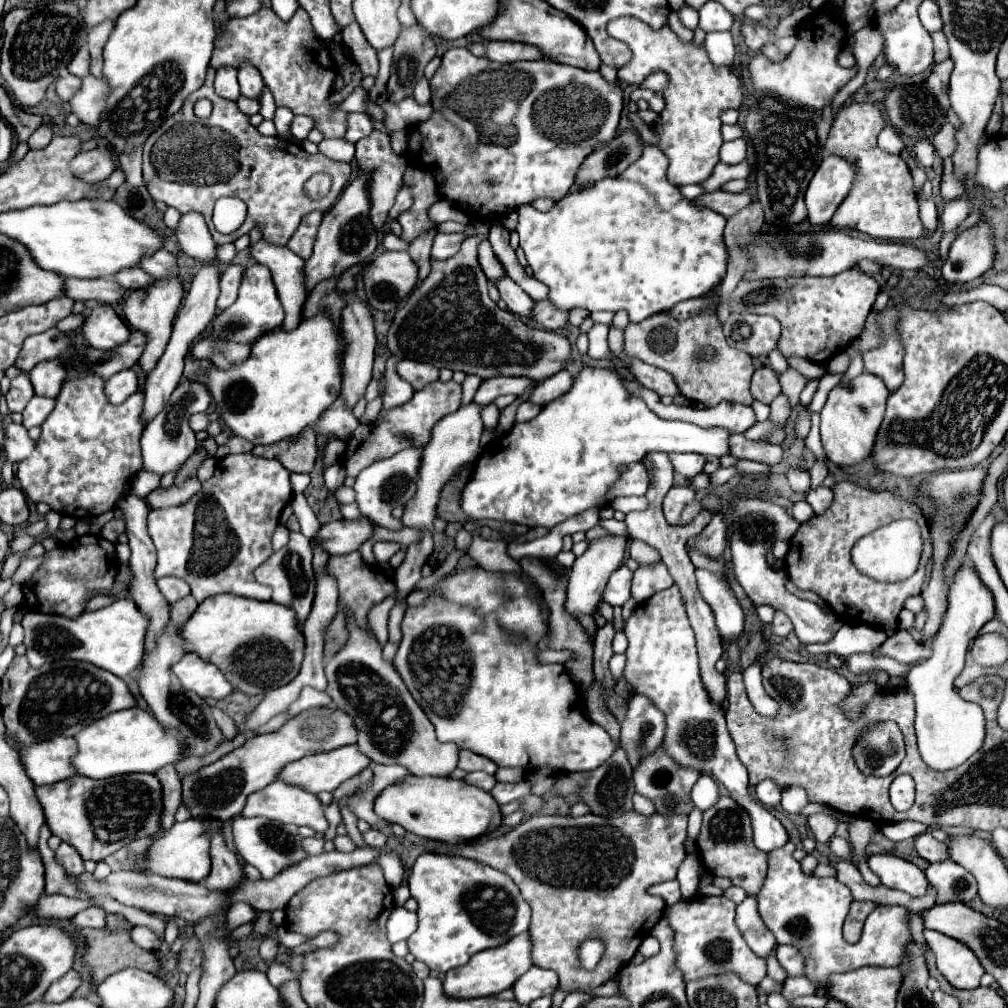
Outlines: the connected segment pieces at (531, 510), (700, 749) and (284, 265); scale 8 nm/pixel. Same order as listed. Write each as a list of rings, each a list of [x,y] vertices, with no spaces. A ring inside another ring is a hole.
[[[584,366],[580,370],[580,374],[574,378],[574,384],[570,388],[568,394],[556,398],[554,402],[546,404],[540,414],[528,422],[522,422],[522,424],[514,424],[514,428],[506,434],[506,436],[500,436],[496,438],[490,446],[484,448],[482,456],[478,458],[476,462],[476,470],[474,470],[474,476],[472,480],[466,484],[464,488],[464,496],[462,496],[462,508],[466,512],[468,518],[474,518],[474,520],[484,520],[484,518],[492,518],[492,520],[510,520],[514,524],[526,524],[530,528],[536,528],[536,526],[544,526],[544,528],[552,528],[560,522],[560,518],[570,518],[570,516],[576,516],[592,506],[596,506],[598,502],[602,502],[606,490],[610,488],[612,482],[616,482],[618,478],[618,466],[622,464],[632,464],[632,462],[640,462],[646,454],[650,452],[694,452],[694,454],[702,454],[702,456],[726,456],[728,454],[728,432],[724,428],[700,428],[696,424],[690,424],[690,422],[678,422],[678,420],[662,420],[660,416],[656,416],[654,412],[650,412],[650,408],[646,408],[646,402],[644,400],[638,400],[638,396],[630,394],[624,386],[624,376],[616,370],[610,370],[610,368],[592,368],[592,366]]]
[[[678,586],[662,590],[648,598],[646,604],[640,604],[628,618],[624,632],[628,636],[624,678],[632,686],[632,692],[650,698],[652,704],[664,712],[666,734],[662,750],[674,762],[682,764],[682,768],[686,766],[698,772],[706,770],[714,780],[726,786],[730,796],[748,810],[754,828],[754,844],[760,850],[772,852],[782,848],[788,842],[786,828],[774,814],[748,796],[748,772],[736,756],[734,742],[726,728],[726,712],[720,704],[710,700],[710,694],[702,684],[696,640]]]
[[[260,238],[256,244],[252,244],[250,256],[252,256],[258,264],[264,264],[264,266],[270,268],[272,280],[274,280],[274,284],[276,284],[278,296],[280,296],[282,306],[284,306],[284,312],[286,312],[286,318],[284,318],[282,328],[284,328],[284,330],[294,330],[294,328],[300,324],[300,318],[302,318],[302,304],[304,304],[304,300],[306,300],[306,288],[304,288],[304,260],[298,258],[294,252],[290,252],[290,248],[286,248],[286,246],[278,248],[276,244],[270,244],[268,240],[262,240],[262,238]]]

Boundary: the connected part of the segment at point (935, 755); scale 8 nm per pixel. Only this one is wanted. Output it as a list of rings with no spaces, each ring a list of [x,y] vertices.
[[[964,562],[964,566],[956,572],[948,602],[950,604],[944,614],[944,622],[932,640],[934,654],[928,660],[916,664],[906,676],[906,684],[916,702],[918,750],[922,760],[936,772],[958,768],[964,760],[978,752],[984,742],[982,708],[962,700],[954,688],[954,680],[964,668],[970,642],[978,636],[978,630],[994,618],[994,598],[990,590],[978,580],[978,574],[970,562]]]

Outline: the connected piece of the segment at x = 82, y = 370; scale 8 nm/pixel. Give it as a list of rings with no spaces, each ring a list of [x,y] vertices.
[[[132,330],[130,340],[118,348],[98,350],[98,348],[90,348],[88,344],[74,346],[74,352],[68,352],[66,356],[62,356],[58,360],[64,366],[78,372],[80,376],[94,374],[94,376],[108,380],[116,372],[132,368],[138,362],[140,354],[144,352],[144,344],[146,344],[146,336],[138,330]]]

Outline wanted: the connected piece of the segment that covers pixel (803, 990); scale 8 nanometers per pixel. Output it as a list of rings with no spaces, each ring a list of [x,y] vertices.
[[[800,976],[800,978],[786,978],[782,996],[788,1002],[792,1002],[796,996],[804,996],[804,994],[812,994],[812,992],[816,992],[816,988],[812,988],[812,984],[806,980],[806,976]]]

